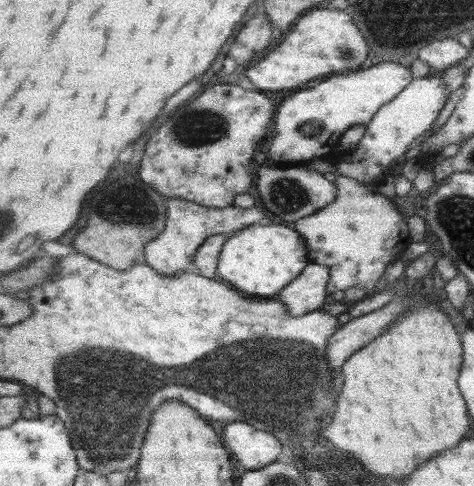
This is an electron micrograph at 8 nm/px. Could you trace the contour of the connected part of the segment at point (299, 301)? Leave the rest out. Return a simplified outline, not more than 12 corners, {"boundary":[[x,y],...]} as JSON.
{"boundary":[[307,263],[274,295],[290,316],[327,302],[326,267]]}

